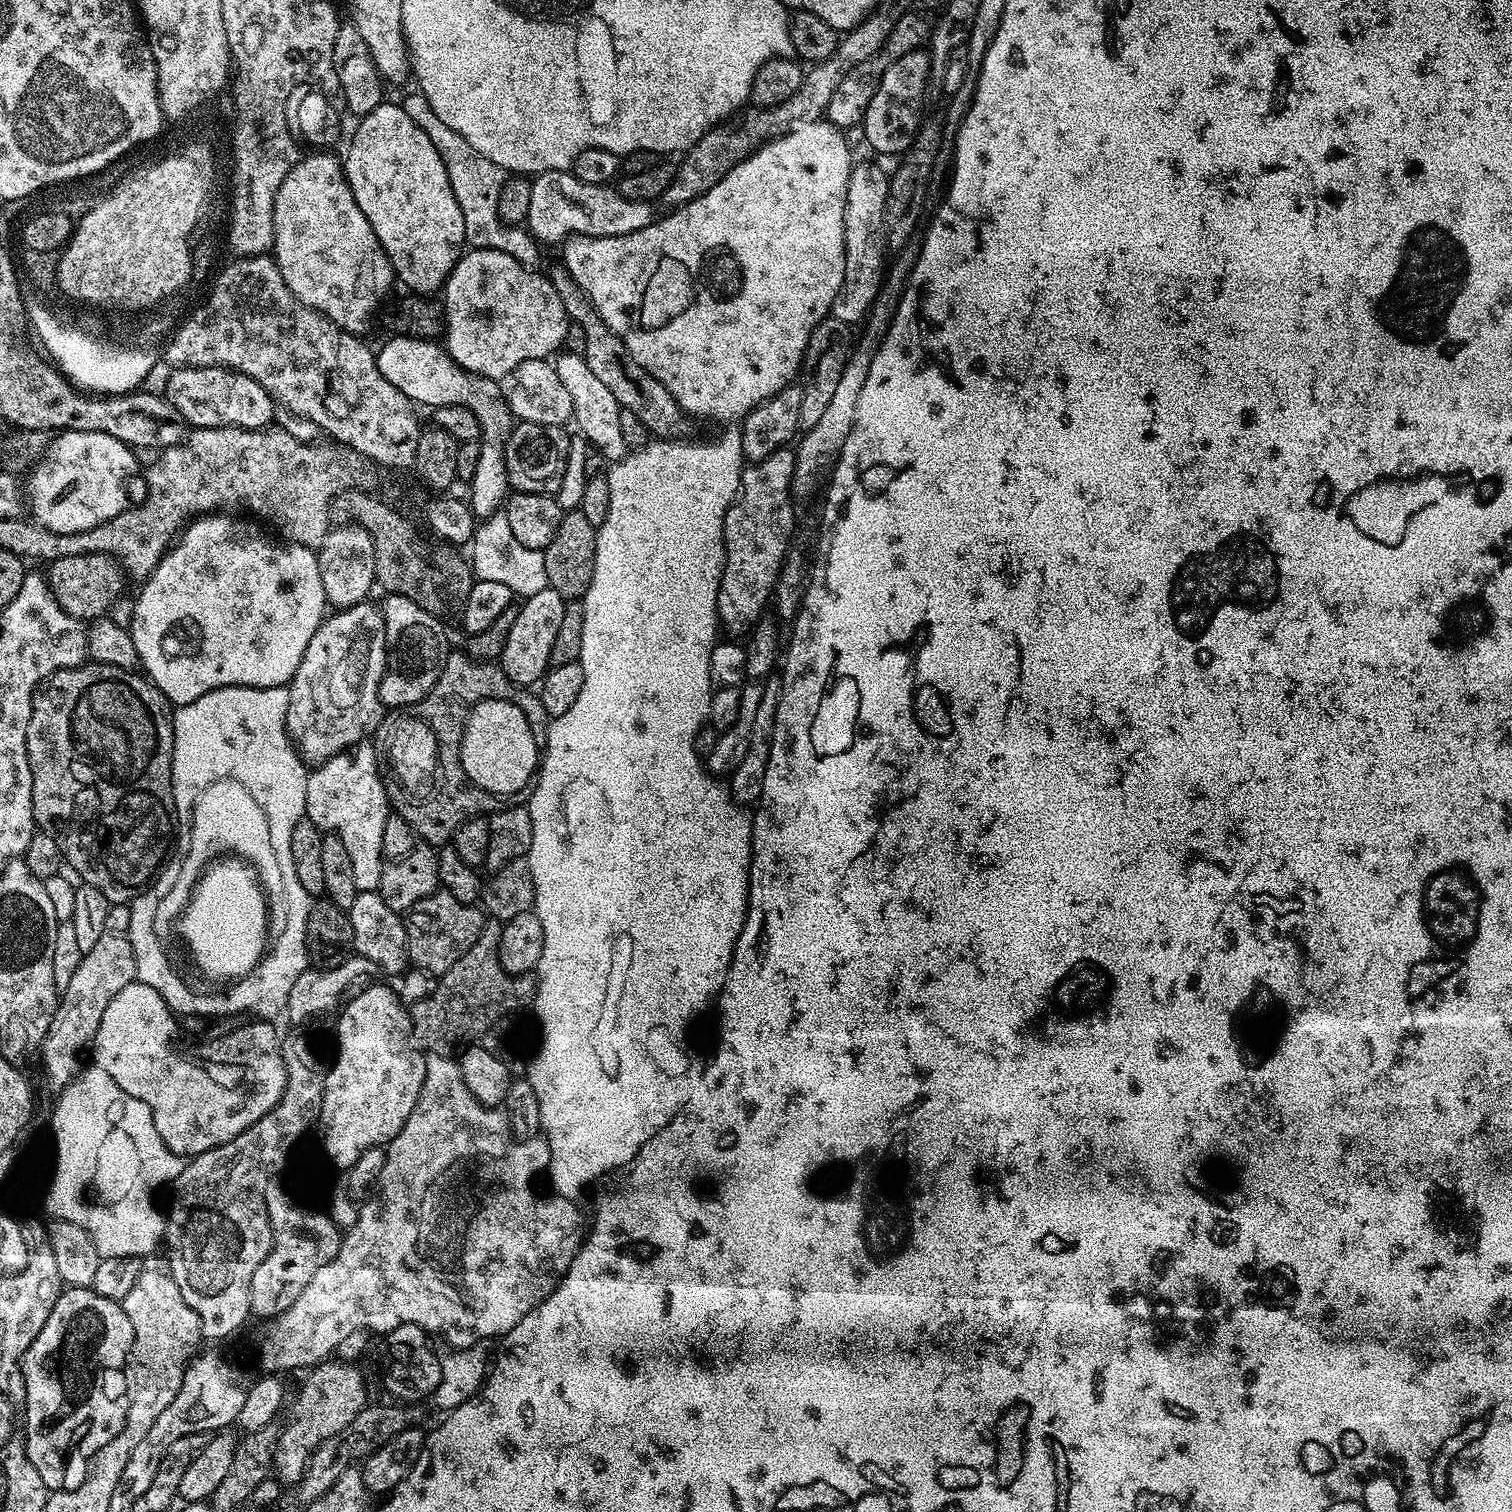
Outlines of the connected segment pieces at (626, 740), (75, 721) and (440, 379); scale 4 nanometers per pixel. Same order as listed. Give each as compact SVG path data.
M728 426L724 433L717 440L704 440L701 444L687 444L687 439L662 440L653 439L644 448L638 448L627 453L623 460L617 460L607 469L606 475L608 485L610 486L610 514L606 514L606 522L596 533L596 561L594 562L594 574L587 590L584 591L582 603L584 606L584 621L582 622L582 650L580 651L580 665L584 681L582 682L582 694L578 694L578 702L566 710L566 714L555 717L548 725L546 739L542 744L542 759L539 761L538 779L535 781L536 789L532 792L532 801L526 804L530 818L532 819L532 841L530 850L526 857L530 866L530 874L534 878L534 890L536 891L536 903L534 911L536 917L542 922L542 958L540 965L534 970L536 978L536 998L534 1009L536 1008L536 1020L540 1023L540 1045L536 1048L536 1053L532 1056L532 1061L528 1064L526 1078L530 1086L534 1086L534 1094L538 1094L538 1110L540 1111L540 1126L542 1135L550 1146L550 1162L546 1169L546 1176L549 1176L553 1188L557 1195L568 1199L577 1199L584 1188L594 1180L602 1177L604 1174L613 1170L617 1171L627 1165L636 1157L638 1150L663 1126L668 1125L678 1114L678 1110L694 1094L694 1086L698 1086L700 1073L704 1071L706 1064L702 1059L700 1061L700 1052L692 1045L692 1019L699 1012L704 1012L708 1008L708 1003L715 1001L720 995L721 988L724 987L724 979L728 973L728 968L732 964L732 955L734 946L740 937L740 931L744 925L744 918L748 913L748 871L752 861L752 816L747 807L741 806L732 799L732 793L727 787L719 784L721 782L715 775L711 775L701 757L695 750L695 738L698 731L705 727L708 715L710 714L710 702L714 685L710 678L710 650L718 643L718 621L716 619L716 603L718 602L718 590L720 589L720 579L724 573L724 519L729 508L732 507L740 491L740 473L746 467L744 451L742 450L742 434L739 427Z
M85 662L76 668L63 668L47 677L32 696L30 726L26 726L26 750L32 775L32 813L36 827L39 831L48 832L54 842L58 842L58 850L62 850L65 865L69 869L72 867L81 876L79 879L83 883L97 887L108 899L109 905L128 904L135 899L137 890L150 885L156 873L169 859L168 848L170 852L176 835L176 803L172 793L173 715L173 705L139 671L95 662Z
M396 334L385 339L377 349L376 361L382 376L401 390L402 394L406 394L408 400L418 406L422 404L430 410L450 405L466 406L474 414L476 423L480 426L482 443L478 454L478 466L474 466L474 474L466 484L468 488L466 499L473 516L477 518L493 516L503 509L510 492L504 443L510 438L514 427L514 417L504 397L501 383L458 366L450 358L447 349L438 342L436 342L436 356L440 356L440 360L436 360L436 364L420 364L420 368L416 368L416 364L408 364L408 368L404 368L404 352L400 352L400 356L392 356L392 344L404 344L404 336Z

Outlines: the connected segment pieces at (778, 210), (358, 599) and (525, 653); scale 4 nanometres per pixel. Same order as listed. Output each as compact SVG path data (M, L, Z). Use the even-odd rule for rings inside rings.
M827 119L817 120L815 124L794 130L790 134L771 140L763 144L753 156L746 157L726 178L722 178L710 190L702 195L695 196L693 200L683 204L681 208L669 211L668 216L657 219L650 226L625 236L569 236L563 241L564 256L562 262L567 266L569 274L582 286L582 290L594 302L609 300L610 303L624 304L639 294L640 288L647 284L656 284L656 304L660 307L660 320L668 324L668 329L661 334L660 340L664 344L652 344L652 335L656 328L644 316L636 316L631 320L624 316L620 320L621 329L629 328L619 333L622 342L632 350L634 362L642 366L678 402L682 411L689 417L705 416L708 420L728 420L724 422L740 422L749 412L753 412L762 401L768 400L774 394L781 392L788 383L801 371L804 362L804 351L810 342L810 334L818 322L832 310L832 302L840 292L843 280L843 210L846 205L847 183L850 180L854 158L848 149L848 140L839 127L829 123Z
M342 524L329 527L326 538L322 538L316 557L322 574L322 590L324 599L329 605L337 609L353 608L356 604L365 603L369 599L368 591L376 584L376 571L374 570L374 542L370 534L360 524Z
M546 587L538 590L538 594L527 597L519 605L518 618L514 618L514 626L510 626L510 634L506 634L506 646L498 661L505 674L515 684L532 686L544 679L544 673L550 667L550 649L554 646L554 637L558 635L562 623L565 603L558 590Z

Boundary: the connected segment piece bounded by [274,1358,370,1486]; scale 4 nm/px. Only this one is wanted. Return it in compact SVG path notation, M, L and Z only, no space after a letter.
M329 1358L313 1367L307 1373L304 1385L296 1398L297 1416L279 1433L274 1472L285 1485L295 1486L300 1483L308 1463L318 1446L328 1438L334 1438L363 1408L369 1407L368 1384L355 1363L339 1358Z

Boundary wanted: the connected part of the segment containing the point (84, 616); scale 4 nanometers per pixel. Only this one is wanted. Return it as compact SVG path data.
M90 554L89 556L64 556L47 565L46 579L52 587L57 602L74 618L91 622L107 617L110 602L114 602L125 591L126 573L113 556Z

